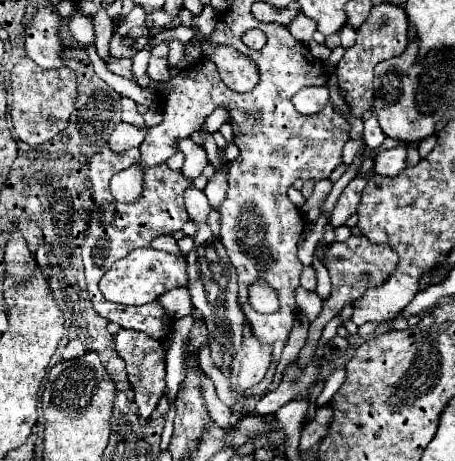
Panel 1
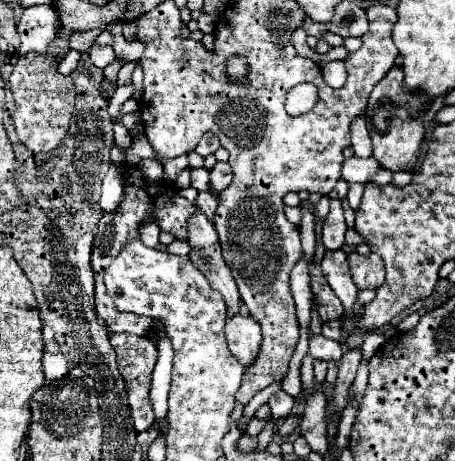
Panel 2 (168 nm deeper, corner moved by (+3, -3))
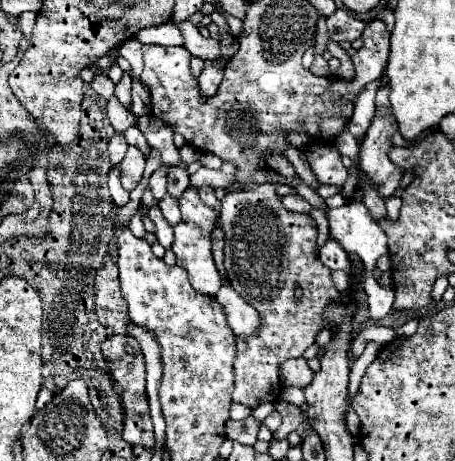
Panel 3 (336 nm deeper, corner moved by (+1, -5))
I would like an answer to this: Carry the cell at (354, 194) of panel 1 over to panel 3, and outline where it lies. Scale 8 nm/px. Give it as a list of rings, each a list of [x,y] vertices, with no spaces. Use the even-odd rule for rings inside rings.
[[[331,235],[327,237],[325,245],[319,249],[319,259],[329,269],[349,269],[351,267],[347,251],[335,239],[331,239]]]

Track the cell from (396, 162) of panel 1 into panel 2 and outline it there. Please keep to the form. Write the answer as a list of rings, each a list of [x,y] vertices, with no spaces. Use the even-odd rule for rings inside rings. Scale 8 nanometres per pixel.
[[[351,157],[351,159],[343,161],[341,179],[347,181],[349,185],[351,183],[367,183],[367,179],[373,177],[377,171],[381,171],[381,165],[373,157],[367,157],[367,159]]]

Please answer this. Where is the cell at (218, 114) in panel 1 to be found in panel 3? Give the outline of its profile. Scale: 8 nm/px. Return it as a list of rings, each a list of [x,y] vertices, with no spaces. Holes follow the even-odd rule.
[[[163,165],[167,169],[167,193],[173,197],[181,197],[189,187],[189,173],[177,165]]]

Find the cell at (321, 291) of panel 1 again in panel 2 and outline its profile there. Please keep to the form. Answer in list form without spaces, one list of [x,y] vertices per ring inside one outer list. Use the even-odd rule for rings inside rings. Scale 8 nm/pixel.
[[[329,321],[329,323],[323,323],[323,337],[327,339],[339,339],[341,335],[341,321]]]

